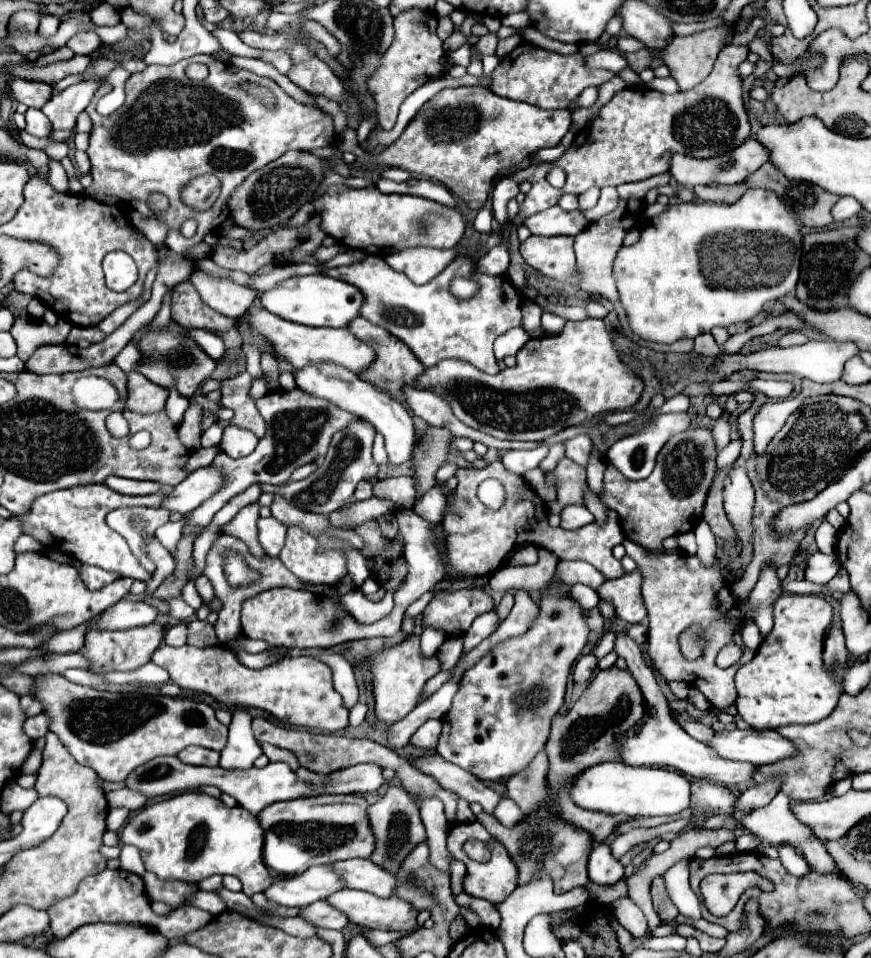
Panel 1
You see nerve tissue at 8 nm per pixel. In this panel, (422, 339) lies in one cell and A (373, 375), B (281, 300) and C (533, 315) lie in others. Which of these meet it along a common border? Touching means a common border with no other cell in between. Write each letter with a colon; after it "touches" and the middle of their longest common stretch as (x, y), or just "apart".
A: touches (395, 337)
B: touches (351, 285)
C: touches (520, 313)

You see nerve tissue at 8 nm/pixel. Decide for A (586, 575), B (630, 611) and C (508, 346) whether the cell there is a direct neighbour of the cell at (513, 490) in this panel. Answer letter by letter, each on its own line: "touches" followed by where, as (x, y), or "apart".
A: touches (587, 563)
B: touches (615, 578)
C: apart

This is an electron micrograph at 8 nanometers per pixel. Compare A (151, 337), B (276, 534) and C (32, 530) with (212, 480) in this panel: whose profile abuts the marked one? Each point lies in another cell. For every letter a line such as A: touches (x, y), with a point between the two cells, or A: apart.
A: apart
B: apart
C: touches (160, 500)

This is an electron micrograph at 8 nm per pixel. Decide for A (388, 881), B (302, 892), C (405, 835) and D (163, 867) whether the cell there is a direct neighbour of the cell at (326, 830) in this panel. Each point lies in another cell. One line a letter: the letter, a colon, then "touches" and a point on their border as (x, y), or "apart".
A: touches (348, 859)
B: touches (301, 872)
C: touches (371, 830)
D: touches (262, 846)

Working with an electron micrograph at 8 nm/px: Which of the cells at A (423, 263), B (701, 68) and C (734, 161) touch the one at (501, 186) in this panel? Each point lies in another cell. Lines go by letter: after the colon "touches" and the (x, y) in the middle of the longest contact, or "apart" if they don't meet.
A: apart
B: touches (709, 72)
C: touches (703, 157)

